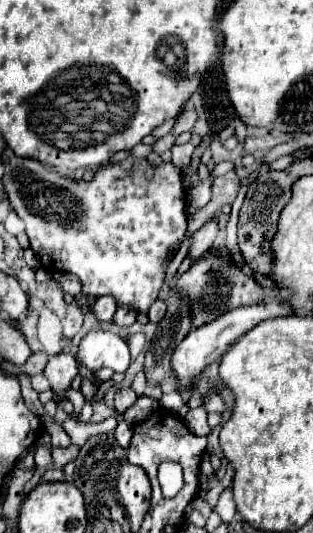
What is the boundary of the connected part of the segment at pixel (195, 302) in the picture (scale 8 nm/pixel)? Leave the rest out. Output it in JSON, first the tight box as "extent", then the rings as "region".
{"extent":[176,253,264,325],"region":[[[206,253],[202,259],[198,259],[178,281],[176,285],[178,291],[182,291],[186,297],[190,297],[190,307],[192,307],[192,325],[204,325],[216,315],[222,315],[224,311],[232,311],[236,307],[244,305],[254,305],[264,301],[264,291],[262,287],[246,275],[242,269],[234,267],[234,263],[228,263],[220,257],[220,253]]]}

